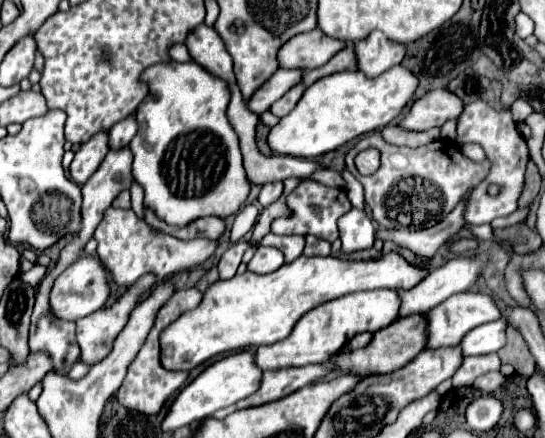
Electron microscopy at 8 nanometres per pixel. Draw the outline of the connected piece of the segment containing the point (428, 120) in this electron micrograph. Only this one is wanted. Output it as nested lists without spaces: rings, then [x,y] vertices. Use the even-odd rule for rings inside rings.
[[[431,90],[413,102],[405,118],[397,124],[403,130],[423,132],[433,126],[443,126],[447,120],[457,118],[463,112],[463,102],[449,90]]]

